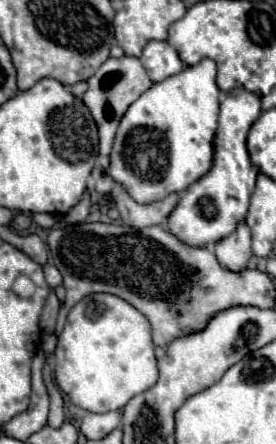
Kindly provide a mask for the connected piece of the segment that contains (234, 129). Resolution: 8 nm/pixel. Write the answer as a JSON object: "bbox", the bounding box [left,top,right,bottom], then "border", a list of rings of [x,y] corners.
{"bbox":[166,89,260,247],"border":[[[232,89],[224,95],[220,103],[218,131],[214,141],[214,165],[200,181],[196,181],[196,185],[190,185],[186,193],[182,193],[176,209],[168,217],[166,227],[186,245],[210,247],[216,241],[230,235],[236,229],[236,225],[246,217],[258,175],[246,149],[246,137],[260,113],[260,95],[246,89]]]}

